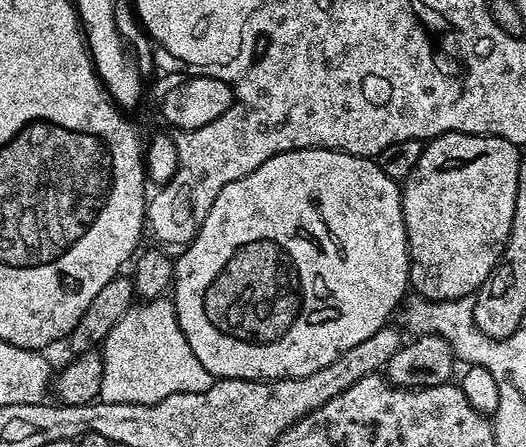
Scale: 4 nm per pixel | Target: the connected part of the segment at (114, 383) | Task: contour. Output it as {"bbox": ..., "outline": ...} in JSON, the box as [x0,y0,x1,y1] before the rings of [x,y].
{"bbox":[98,296,213,404],"outline":[[[166,296],[132,304],[101,346],[103,374],[98,400],[123,404],[156,404],[178,392],[205,392],[213,378],[193,355],[179,326],[174,300]]]}

